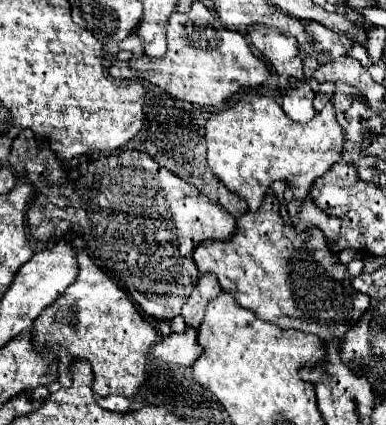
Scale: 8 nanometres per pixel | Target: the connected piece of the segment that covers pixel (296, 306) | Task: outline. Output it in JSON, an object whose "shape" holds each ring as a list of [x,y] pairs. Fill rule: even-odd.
{"shape":[[[267,195],[259,211],[249,211],[237,219],[237,233],[231,237],[231,241],[205,241],[201,243],[201,247],[195,249],[193,259],[201,273],[213,273],[219,279],[223,291],[233,293],[235,301],[241,307],[253,311],[259,319],[281,329],[315,333],[325,343],[333,339],[343,339],[349,327],[353,327],[353,323],[357,323],[357,319],[361,319],[361,315],[369,307],[369,297],[353,289],[347,267],[337,259],[337,255],[327,249],[323,233],[319,229],[297,233],[293,227],[285,225],[279,215],[279,203],[275,195]]]}

